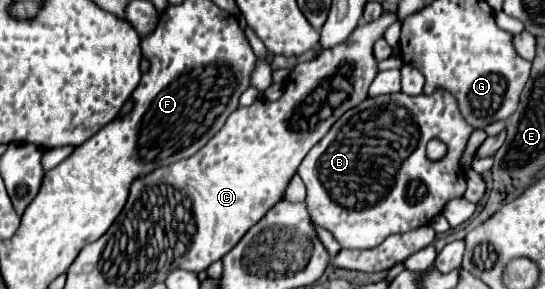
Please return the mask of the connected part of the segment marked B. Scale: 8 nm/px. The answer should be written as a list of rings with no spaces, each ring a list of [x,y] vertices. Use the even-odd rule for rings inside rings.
[[[443,91],[433,95],[379,95],[367,97],[357,107],[349,109],[331,131],[307,153],[303,163],[297,169],[297,175],[307,187],[307,211],[311,221],[319,227],[331,231],[335,241],[343,249],[375,249],[389,235],[409,233],[423,225],[429,225],[435,215],[439,215],[447,201],[461,197],[465,193],[465,173],[459,165],[459,157],[467,145],[473,127],[469,127],[455,99]],[[429,139],[441,139],[447,145],[447,155],[439,161],[431,161],[425,155],[425,145]]]

